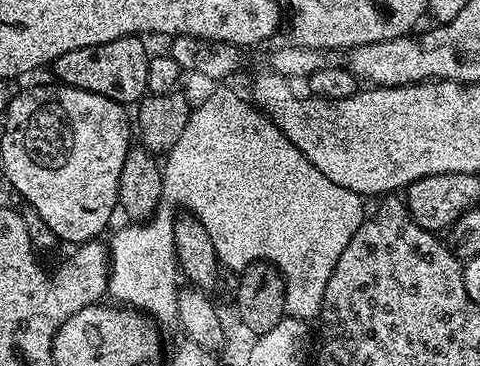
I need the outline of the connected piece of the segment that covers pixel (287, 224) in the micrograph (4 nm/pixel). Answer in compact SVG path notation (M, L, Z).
M219 85L215 92L212 93L211 96L208 97L207 100L204 101L203 104L196 106L194 110L191 112L191 116L189 117L189 125L185 125L185 133L181 133L181 138L177 140L177 145L173 145L173 149L168 151L165 156L165 162L162 164L163 169L163 203L166 205L160 206L159 210L155 212L154 215L151 216L150 219L146 221L135 221L130 225L131 227L123 227L119 232L116 233L112 239L109 239L109 254L111 256L111 280L107 282L107 290L109 292L110 298L116 304L119 305L130 305L132 308L138 309L144 313L146 313L156 324L164 325L163 323L172 323L174 324L176 320L179 318L179 314L177 313L177 297L179 296L179 289L181 286L181 272L179 269L179 262L177 261L177 257L175 256L175 241L173 239L173 231L175 229L175 221L177 218L176 212L171 212L167 206L171 207L183 207L179 209L186 209L190 214L194 215L196 219L201 221L201 225L205 225L205 233L209 233L209 237L213 241L213 249L217 249L217 257L219 258L220 264L224 268L227 267L232 273L238 273L240 271L244 271L247 266L251 263L258 263L260 261L265 263L274 263L276 267L279 268L279 272L283 274L283 280L287 282L287 315L294 317L296 319L302 319L304 321L315 321L318 320L319 310L321 309L321 305L323 304L323 298L325 297L325 285L329 285L329 277L333 277L333 265L337 265L337 257L341 257L341 253L345 253L345 245L349 245L349 241L353 241L353 233L357 233L357 229L363 224L365 218L365 211L363 212L363 203L365 203L364 196L358 195L357 193L353 193L349 189L341 189L341 185L337 185L334 181L329 181L329 177L325 177L325 173L321 173L321 169L317 169L317 165L313 165L309 162L308 159L301 153L301 149L297 149L297 145L293 145L293 141L289 141L289 137L285 137L281 133L281 129L277 129L277 125L272 123L270 119L267 118L266 115L263 114L262 111L259 110L258 107L255 106L254 102L242 99L241 96L238 95L237 92L234 91L233 88L227 87L231 85Z

